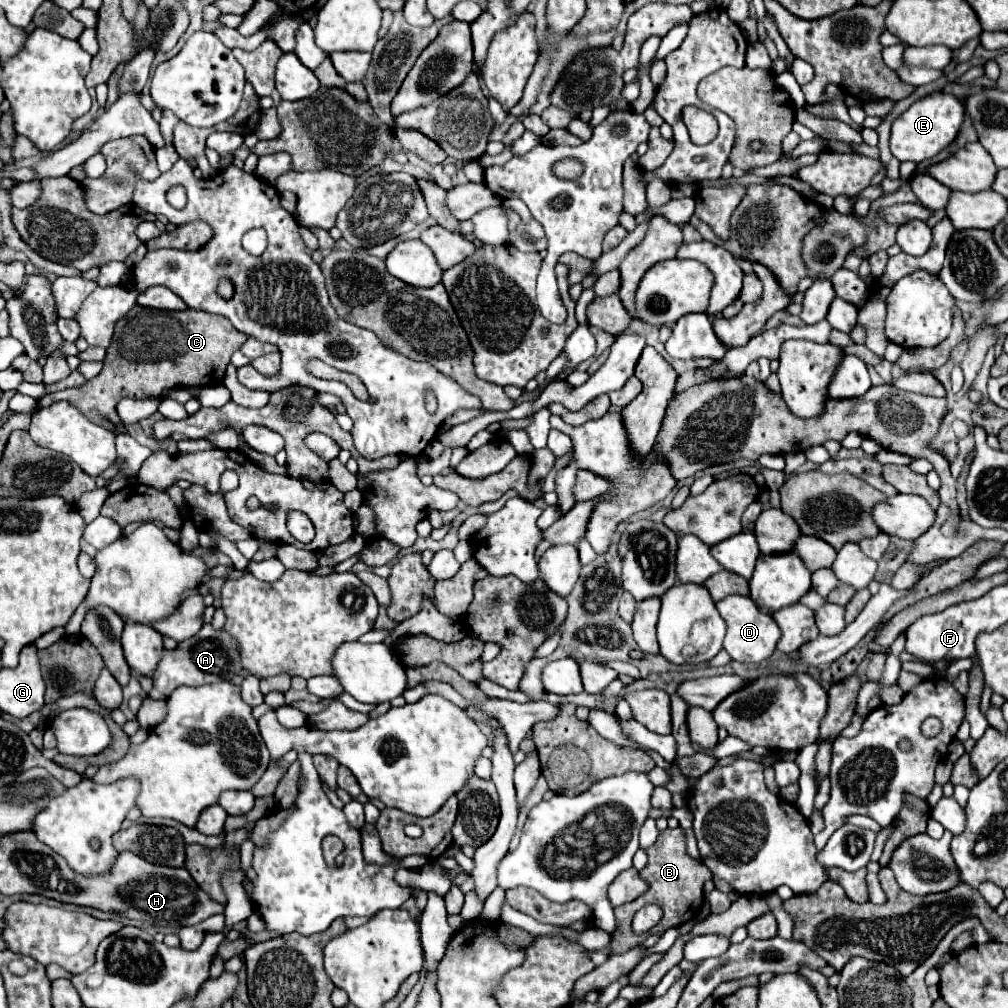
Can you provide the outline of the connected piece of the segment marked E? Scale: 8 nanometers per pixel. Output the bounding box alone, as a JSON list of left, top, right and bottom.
[890,91,964,163]

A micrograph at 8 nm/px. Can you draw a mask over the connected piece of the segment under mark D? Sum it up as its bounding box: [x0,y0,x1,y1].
[716,595,782,663]

